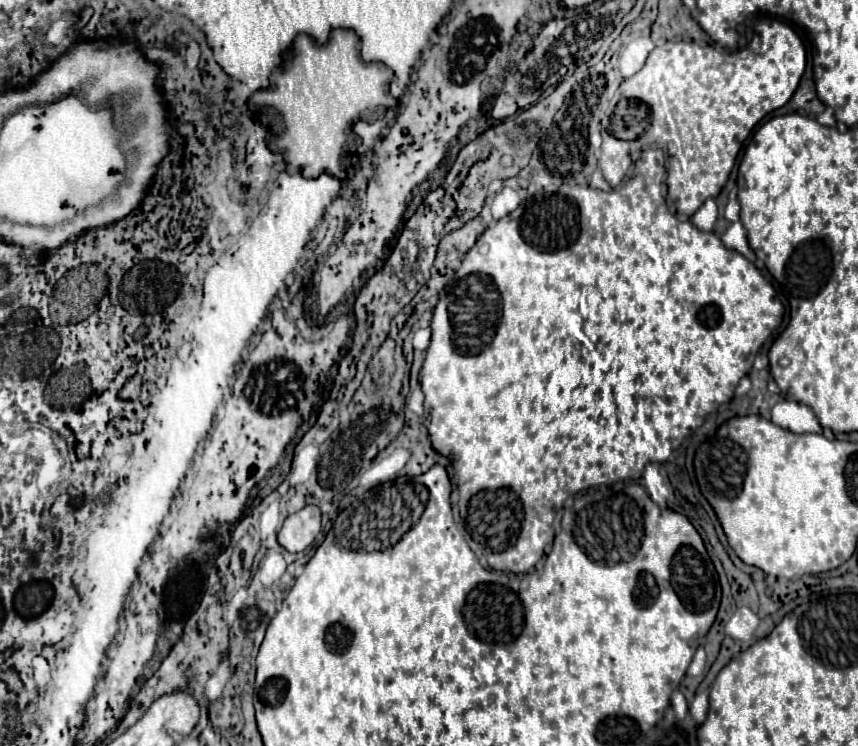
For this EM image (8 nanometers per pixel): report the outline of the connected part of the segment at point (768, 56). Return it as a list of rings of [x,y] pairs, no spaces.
[[[758,16],[752,22],[756,22],[756,28],[760,28],[760,34],[756,36],[756,40],[760,40],[760,52],[754,52],[748,46],[730,52],[718,52],[712,46],[700,46],[696,42],[666,42],[650,52],[640,72],[620,84],[622,96],[628,100],[672,102],[680,144],[670,152],[668,158],[668,196],[676,202],[676,210],[684,216],[692,216],[706,198],[718,196],[752,128],[768,112],[784,106],[790,100],[799,85],[800,76],[804,74],[806,52],[798,34],[786,22],[774,16]]]

